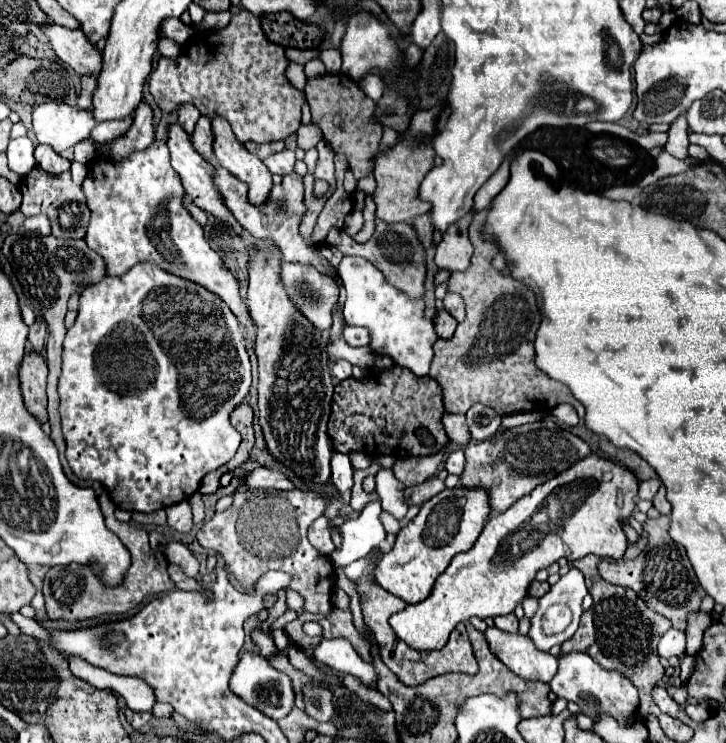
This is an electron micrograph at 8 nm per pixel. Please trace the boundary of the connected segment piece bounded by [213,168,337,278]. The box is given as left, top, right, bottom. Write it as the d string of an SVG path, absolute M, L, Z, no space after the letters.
M217 168L215 174L213 174L213 184L215 188L219 190L221 198L223 198L223 204L229 208L229 212L233 212L235 220L247 230L251 232L253 238L257 240L273 240L281 254L283 254L283 260L287 262L311 262L313 266L317 266L323 274L329 274L335 278L335 270L323 260L321 254L317 254L317 250L309 250L307 244L301 240L299 236L299 220L301 220L301 214L303 214L303 178L297 176L295 172L283 176L283 182L273 186L271 190L271 196L269 196L269 202L265 206L251 206L247 202L247 188L245 184L241 184L241 180L237 180L235 176L229 176L229 172L225 172L225 168Z

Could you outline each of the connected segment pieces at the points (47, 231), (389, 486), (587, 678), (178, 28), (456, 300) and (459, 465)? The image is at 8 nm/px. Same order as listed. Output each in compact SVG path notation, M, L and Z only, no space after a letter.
M33 216L33 218L27 218L25 224L23 224L26 232L36 233L41 236L48 236L51 234L50 221L45 216Z
M381 468L375 478L377 478L375 492L379 494L379 500L381 500L383 510L391 512L397 520L405 518L407 508L409 508L409 506L405 504L405 500L403 500L403 490L405 490L405 486L395 478L393 468Z
M583 652L559 656L557 676L553 678L553 682L549 686L557 698L575 702L579 706L579 712L587 714L593 720L599 720L603 714L609 714L621 726L629 726L633 714L639 708L639 696L637 696L637 688L633 686L633 682L613 670L601 668L589 654L583 654Z
M165 18L161 22L161 36L163 38L169 38L169 40L175 40L177 44L187 44L189 42L189 36L193 36L195 30L187 24L183 24L179 18Z
M447 294L447 296L445 296L445 310L447 310L457 322L463 322L463 320L465 320L465 304L463 304L461 296L457 296L457 294Z
M455 450L449 454L447 462L445 462L445 470L449 474L461 474L463 472L463 466L465 466L465 456L463 456L463 450Z

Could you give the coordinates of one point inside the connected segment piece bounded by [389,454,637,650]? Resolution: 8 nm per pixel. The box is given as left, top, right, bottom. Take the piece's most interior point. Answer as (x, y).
(578, 513)

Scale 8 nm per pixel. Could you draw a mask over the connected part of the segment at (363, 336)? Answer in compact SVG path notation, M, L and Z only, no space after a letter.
M347 326L345 328L345 340L353 346L367 346L369 344L369 332L365 328L353 328Z

